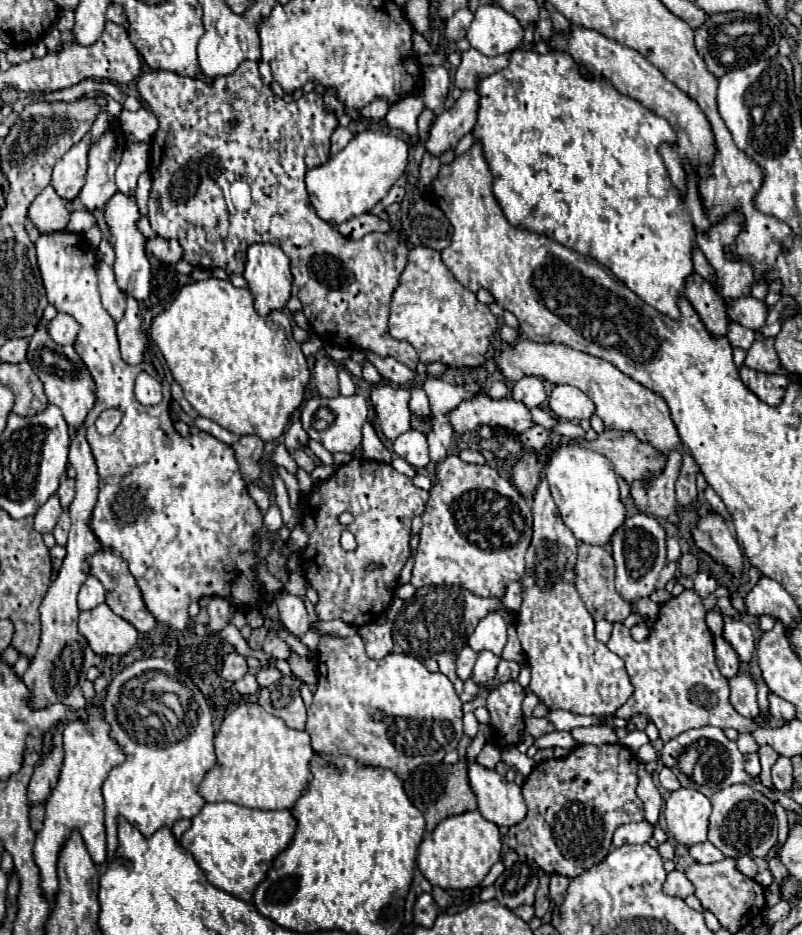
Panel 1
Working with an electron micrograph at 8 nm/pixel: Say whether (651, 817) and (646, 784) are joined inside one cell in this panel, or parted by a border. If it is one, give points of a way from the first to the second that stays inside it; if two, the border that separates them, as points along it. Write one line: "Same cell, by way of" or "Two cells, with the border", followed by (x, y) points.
Same cell, by way of (653, 808)

